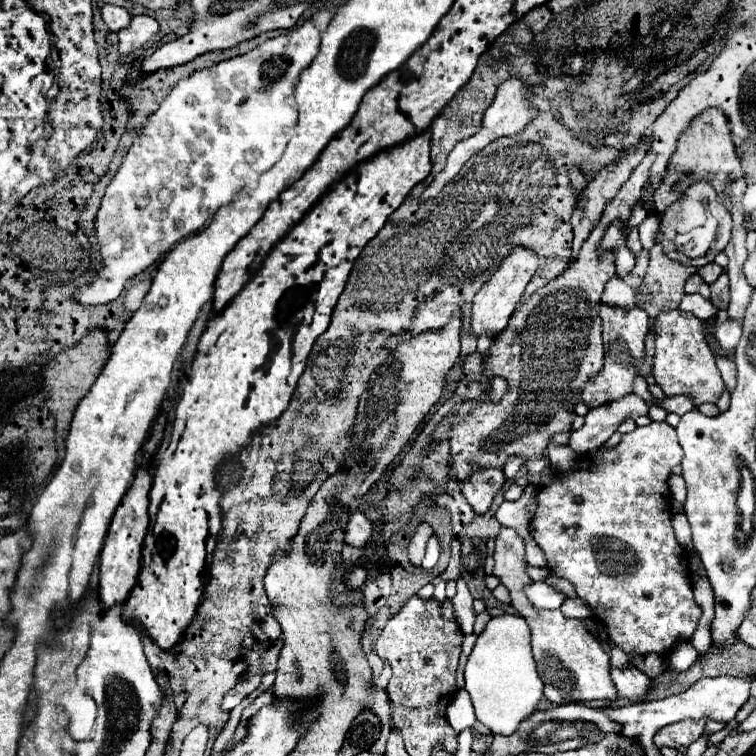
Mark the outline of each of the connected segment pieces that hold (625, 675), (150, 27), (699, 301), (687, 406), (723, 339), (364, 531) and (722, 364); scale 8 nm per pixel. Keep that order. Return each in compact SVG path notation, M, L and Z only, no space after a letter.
M613 667L611 677L619 689L619 695L625 699L641 701L651 693L651 679L635 667L631 667L631 669L615 669Z
M137 15L133 17L131 25L119 31L119 53L129 55L137 49L141 49L151 37L155 37L159 31L159 23L153 17Z
M685 295L683 301L679 303L681 311L689 311L695 317L699 317L701 321L707 321L711 317L715 317L717 309L713 307L713 303L709 299L703 299L701 295Z
M677 395L677 397L665 397L663 401L659 401L659 405L663 405L667 411L673 411L677 415L683 415L691 409L695 409L693 405L693 399L691 397L685 397L685 395Z
M725 321L723 325L719 325L715 337L717 337L721 349L723 349L729 357L733 357L733 353L735 353L735 349L737 349L737 341L741 339L741 325L735 323L735 321Z
M357 511L349 517L347 529L345 529L345 543L359 547L365 545L371 537L373 537L373 529L377 527L377 523L373 523L365 513Z
M713 351L713 355L715 355L717 367L719 367L719 371L721 371L721 377L723 377L723 381L725 381L725 387L727 387L729 391L733 391L733 387L735 387L735 375L737 375L735 361L733 361L733 359L727 359L727 357L719 357L715 351Z

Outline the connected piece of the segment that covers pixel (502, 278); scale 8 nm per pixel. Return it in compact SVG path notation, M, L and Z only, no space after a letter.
M517 247L499 265L495 275L481 287L481 291L473 299L473 311L471 311L471 335L473 337L495 337L507 327L509 317L513 315L517 303L521 301L523 291L535 271L537 271L537 255L523 247Z

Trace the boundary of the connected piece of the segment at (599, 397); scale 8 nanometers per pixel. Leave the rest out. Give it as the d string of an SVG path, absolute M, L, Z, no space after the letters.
M601 305L601 321L603 321L603 345L605 345L605 367L603 371L587 383L581 399L590 409L604 405L613 400L627 397L633 393L637 367L645 361L645 339L649 335L649 317L643 309L615 309Z

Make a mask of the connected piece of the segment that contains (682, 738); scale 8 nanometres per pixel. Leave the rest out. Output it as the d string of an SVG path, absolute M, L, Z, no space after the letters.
M705 719L701 721L679 721L673 725L665 725L663 729L657 731L655 735L655 747L689 747L693 741L697 741L697 737L701 737L705 727Z

